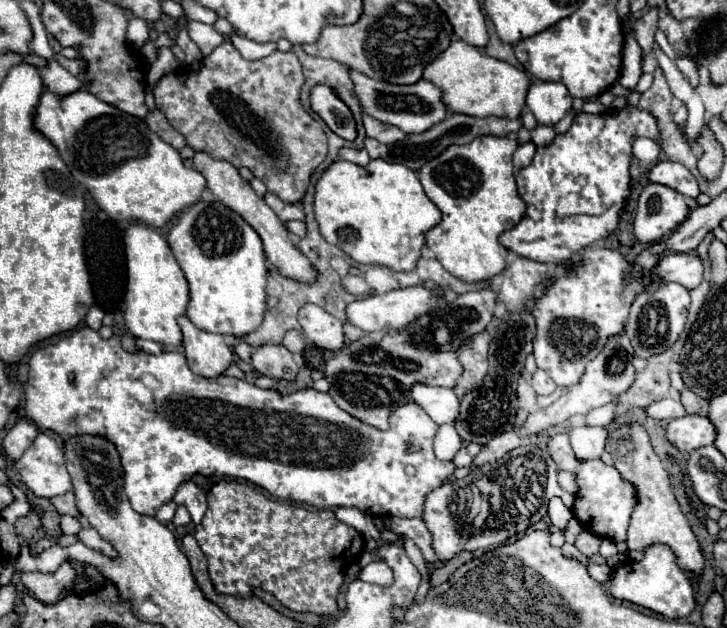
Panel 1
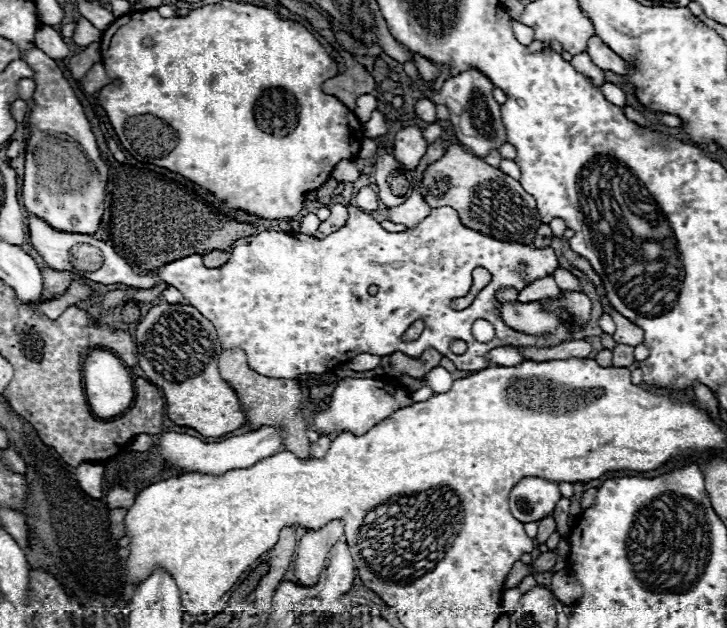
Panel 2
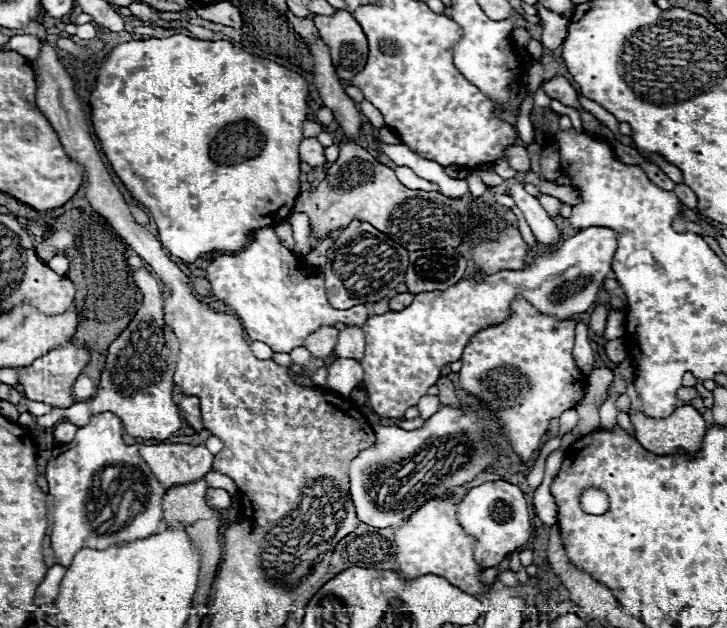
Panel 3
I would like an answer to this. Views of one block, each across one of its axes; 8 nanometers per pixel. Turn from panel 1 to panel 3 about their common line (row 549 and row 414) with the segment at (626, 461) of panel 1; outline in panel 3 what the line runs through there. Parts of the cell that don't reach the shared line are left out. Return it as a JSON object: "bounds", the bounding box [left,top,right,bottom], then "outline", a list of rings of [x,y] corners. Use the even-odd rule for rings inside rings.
{"bounds":[628,404,706,456],"outline":[[[690,404],[686,406],[678,406],[668,418],[648,418],[646,414],[642,412],[634,412],[634,410],[628,410],[630,414],[630,420],[632,420],[632,426],[634,426],[634,432],[636,432],[636,440],[652,454],[658,454],[658,456],[670,456],[670,454],[694,454],[700,450],[700,442],[706,434],[706,424],[700,416],[700,412],[696,408],[692,408]]]}

